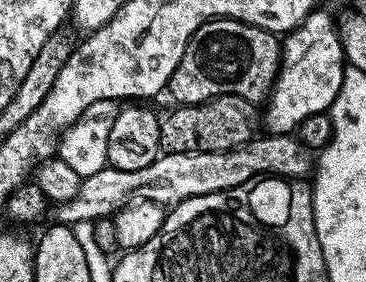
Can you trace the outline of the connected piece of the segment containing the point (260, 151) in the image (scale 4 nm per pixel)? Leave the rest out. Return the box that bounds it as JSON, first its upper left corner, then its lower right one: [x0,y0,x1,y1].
[54,135,313,226]

